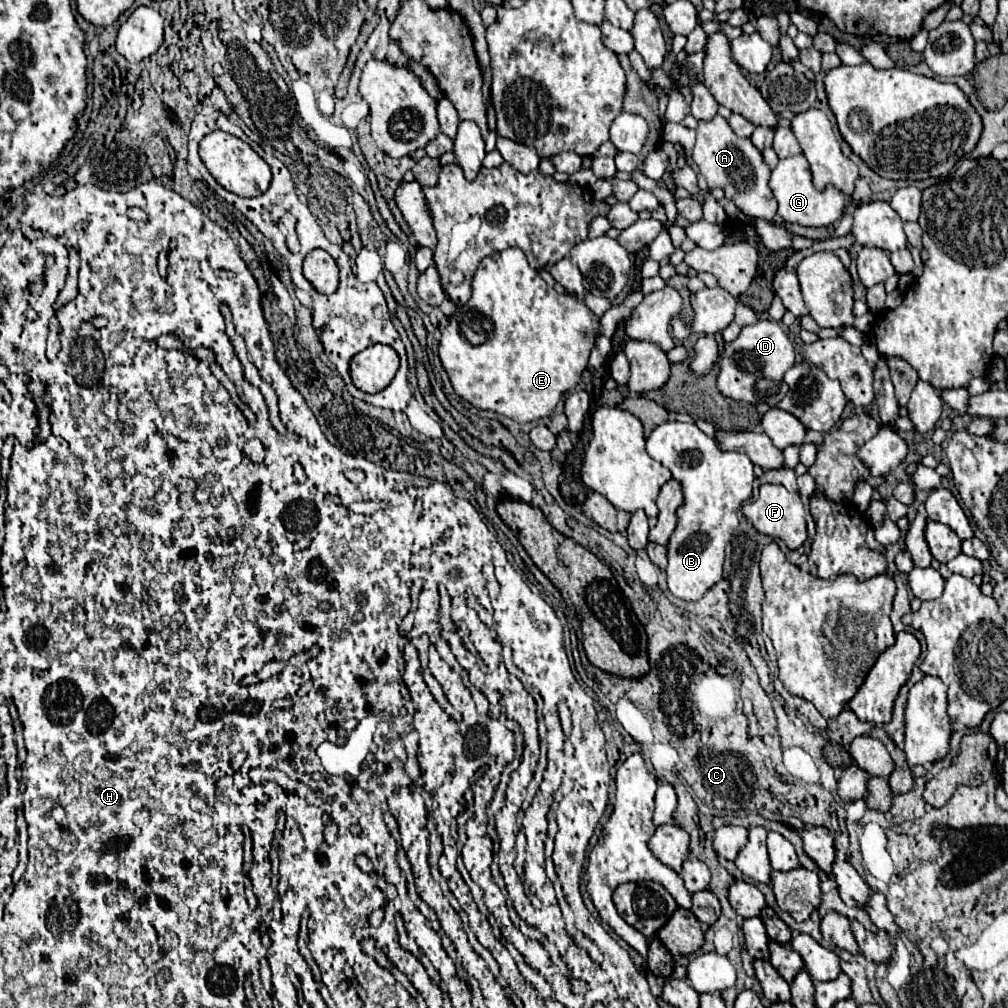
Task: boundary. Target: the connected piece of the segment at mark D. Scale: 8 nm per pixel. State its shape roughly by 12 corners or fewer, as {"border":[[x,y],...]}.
{"border":[[760,319],[726,343],[722,395],[776,407],[794,345]]}

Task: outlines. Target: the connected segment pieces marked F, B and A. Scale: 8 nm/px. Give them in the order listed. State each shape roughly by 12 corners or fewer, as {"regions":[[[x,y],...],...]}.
{"regions":[[[760,485],[742,513],[762,533],[798,549],[806,511],[784,485]],[[694,423],[646,439],[682,483],[668,589],[700,599],[722,579],[752,461]],[[720,115],[698,121],[692,159],[708,187],[776,217],[770,169]]]}

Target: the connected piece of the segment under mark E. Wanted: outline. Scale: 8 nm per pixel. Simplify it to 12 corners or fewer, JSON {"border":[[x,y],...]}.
{"border":[[516,247],[486,257],[440,361],[476,409],[548,417],[598,317]]}

